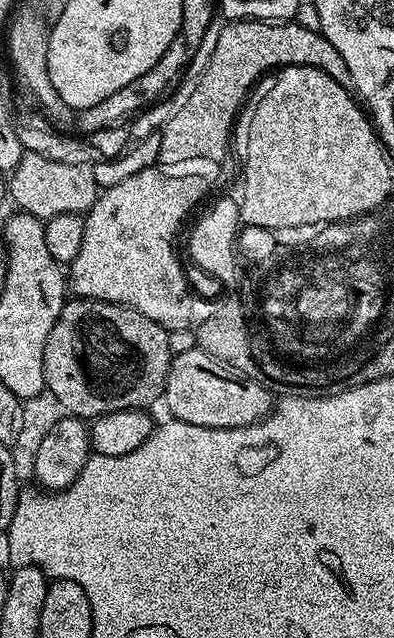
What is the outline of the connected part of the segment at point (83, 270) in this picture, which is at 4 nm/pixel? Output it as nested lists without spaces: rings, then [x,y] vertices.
[[[146,168],[137,174],[133,174],[130,178],[125,178],[125,182],[117,182],[117,186],[109,186],[102,189],[96,195],[93,206],[83,216],[83,237],[81,238],[81,248],[77,250],[77,256],[73,258],[69,265],[69,288],[71,288],[76,297],[85,300],[104,300],[105,302],[113,302],[120,304],[126,308],[137,310],[137,314],[145,314],[145,318],[153,318],[153,322],[157,322],[168,330],[185,330],[198,329],[201,322],[205,322],[205,318],[209,318],[213,307],[212,301],[204,300],[191,289],[187,282],[184,272],[184,265],[179,264],[179,260],[175,257],[175,235],[179,232],[179,227],[183,224],[183,219],[190,214],[195,208],[195,203],[202,198],[203,195],[208,195],[209,190],[205,186],[205,182],[201,178],[167,178],[162,170],[155,168]]]

